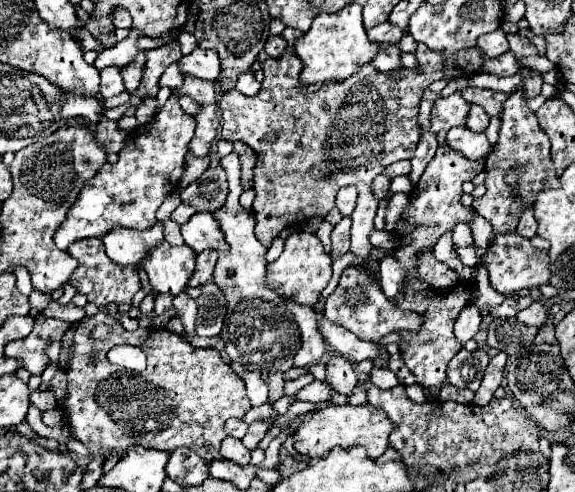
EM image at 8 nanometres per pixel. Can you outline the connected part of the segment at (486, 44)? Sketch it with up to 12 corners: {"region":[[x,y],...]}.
{"region":[[501,28],[477,38],[477,48],[487,58],[509,50]]}

